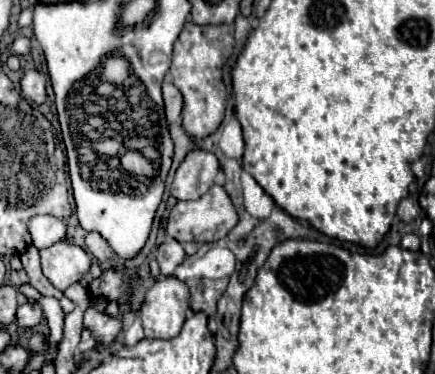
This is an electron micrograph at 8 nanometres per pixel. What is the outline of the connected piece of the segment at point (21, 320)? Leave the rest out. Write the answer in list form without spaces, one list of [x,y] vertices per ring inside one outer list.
[[[37,303],[19,305],[19,309],[17,309],[17,325],[19,325],[19,329],[31,329],[31,327],[39,325],[41,319],[43,319],[43,313],[41,313],[41,307]]]

